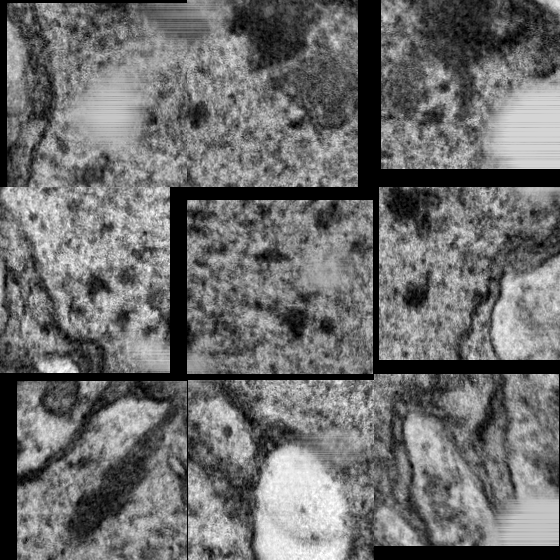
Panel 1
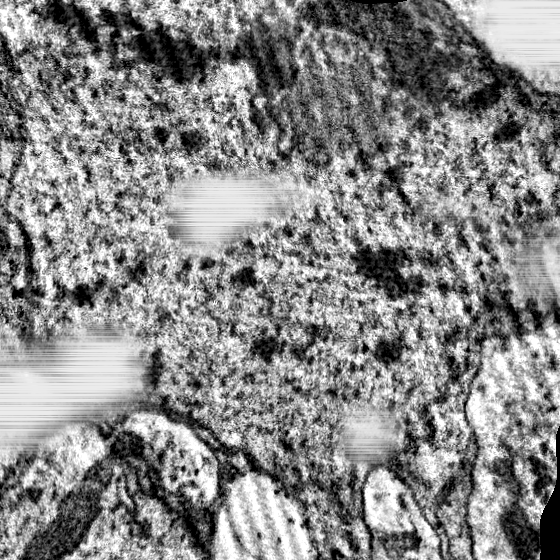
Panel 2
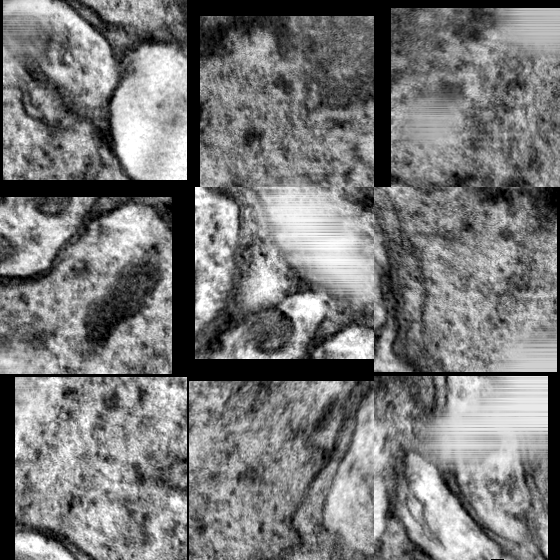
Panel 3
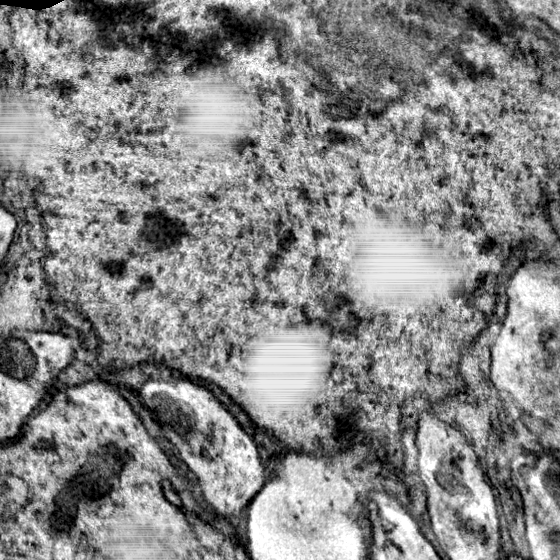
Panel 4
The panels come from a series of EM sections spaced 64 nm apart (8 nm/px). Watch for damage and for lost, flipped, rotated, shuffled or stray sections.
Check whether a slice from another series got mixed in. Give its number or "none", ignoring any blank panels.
none

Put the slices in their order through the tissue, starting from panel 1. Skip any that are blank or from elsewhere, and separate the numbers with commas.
1, 2, 3, 4

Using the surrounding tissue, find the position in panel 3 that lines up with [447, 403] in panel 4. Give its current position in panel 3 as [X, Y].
[282, 556]

